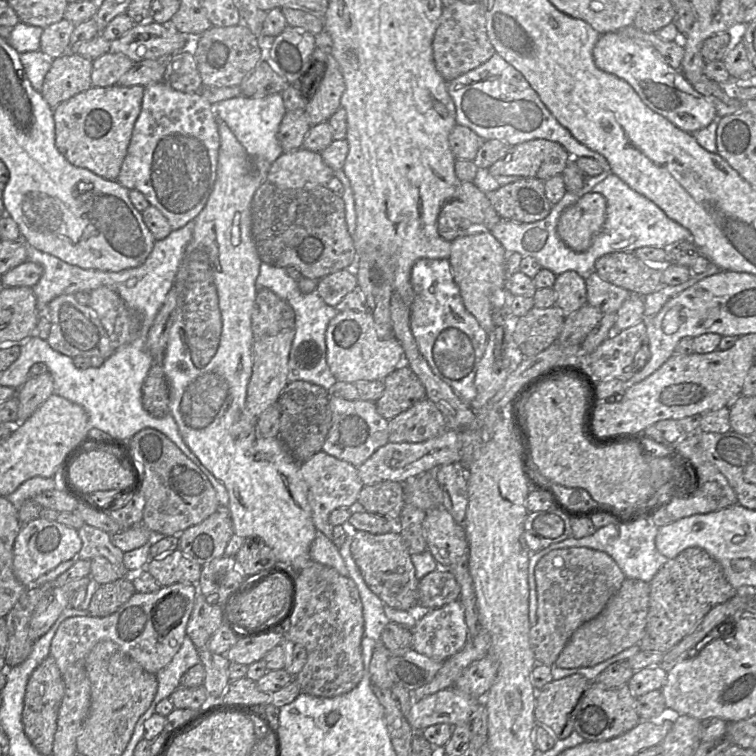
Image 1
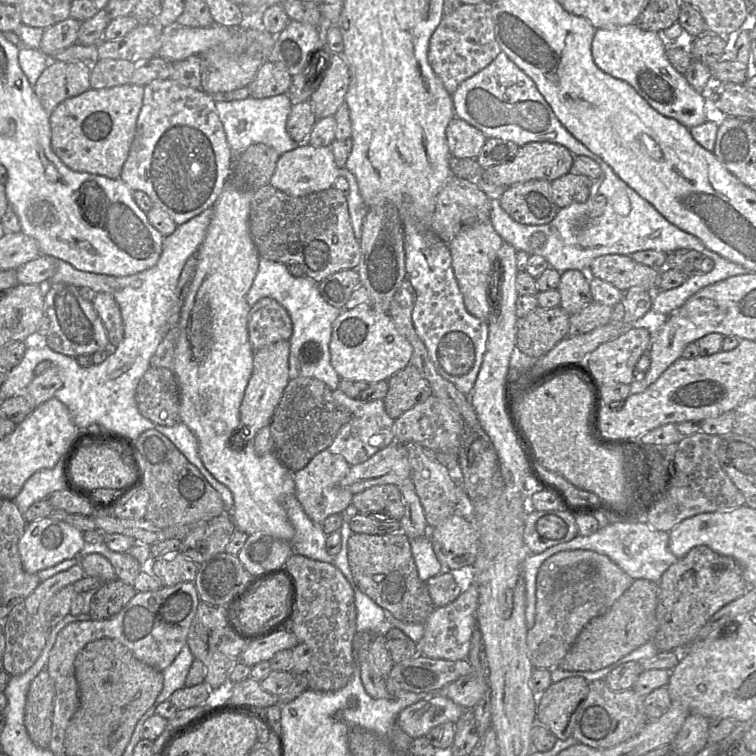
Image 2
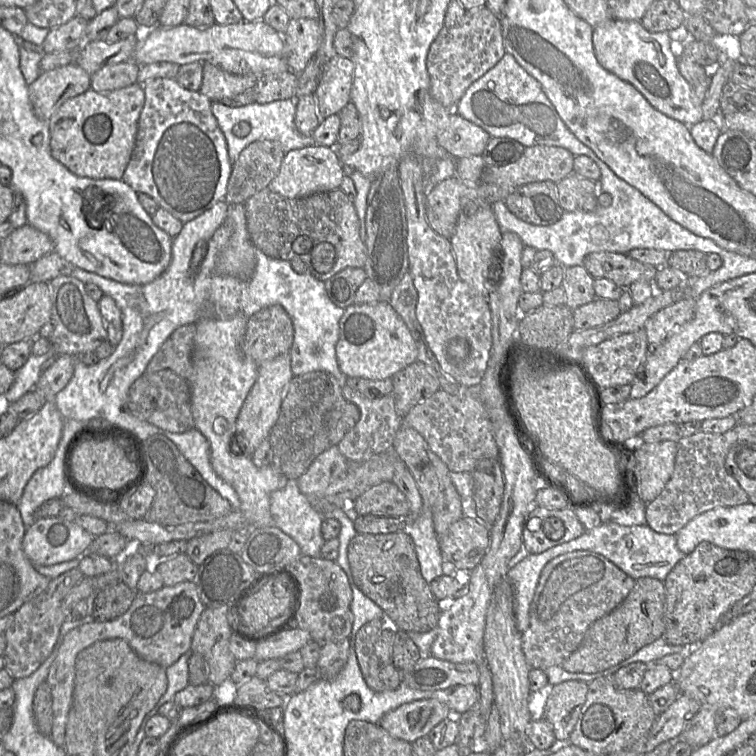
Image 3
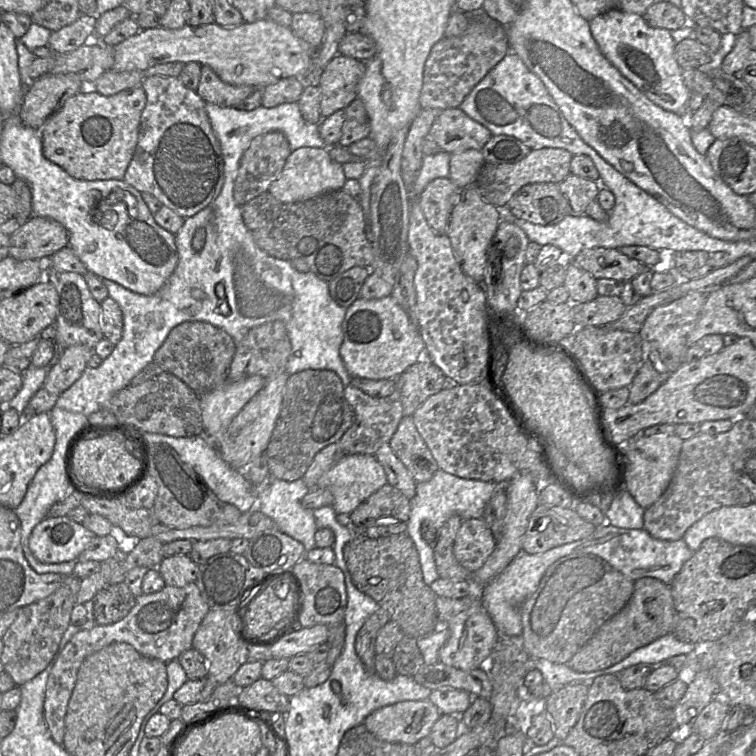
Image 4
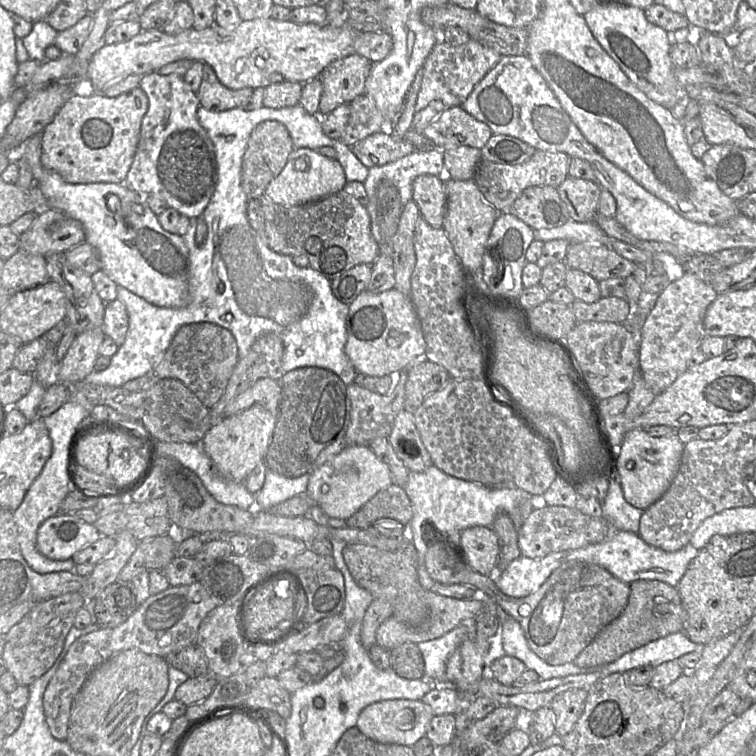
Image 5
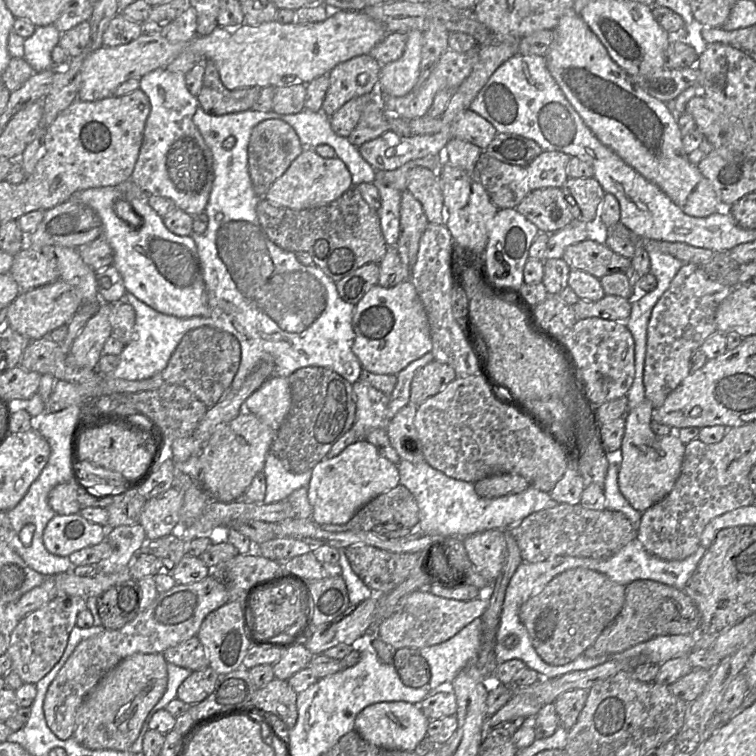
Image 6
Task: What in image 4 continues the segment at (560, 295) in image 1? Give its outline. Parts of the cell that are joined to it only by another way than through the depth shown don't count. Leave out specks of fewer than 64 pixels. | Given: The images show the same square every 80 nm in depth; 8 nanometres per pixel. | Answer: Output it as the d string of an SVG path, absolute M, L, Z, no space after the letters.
M568 262L566 265L566 276L563 285L569 292L569 302L571 303L589 302L598 296L597 279L572 262Z

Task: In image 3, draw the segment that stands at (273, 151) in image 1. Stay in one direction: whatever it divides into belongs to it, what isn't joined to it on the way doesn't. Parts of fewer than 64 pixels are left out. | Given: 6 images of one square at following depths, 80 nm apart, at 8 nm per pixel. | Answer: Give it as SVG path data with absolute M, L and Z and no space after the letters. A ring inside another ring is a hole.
M295 99L278 100L267 104L253 102L242 107L228 106L222 102L212 102L212 112L225 136L229 159L232 163L247 146L258 140L278 142L285 153L315 144L312 136L303 135L296 128ZM241 121L246 121L251 126L250 133L245 137L237 137L233 134L234 126Z

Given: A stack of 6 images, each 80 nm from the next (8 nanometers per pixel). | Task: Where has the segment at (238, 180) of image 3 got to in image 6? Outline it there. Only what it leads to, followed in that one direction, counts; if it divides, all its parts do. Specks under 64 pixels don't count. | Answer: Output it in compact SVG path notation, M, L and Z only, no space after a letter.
M270 119L256 125L248 145L248 170L255 194L264 197L270 186L286 172L303 150L296 131L288 123Z

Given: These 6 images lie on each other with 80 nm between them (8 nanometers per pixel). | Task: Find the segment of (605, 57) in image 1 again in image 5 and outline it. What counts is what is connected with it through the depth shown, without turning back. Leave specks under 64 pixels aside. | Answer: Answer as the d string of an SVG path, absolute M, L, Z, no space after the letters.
M616 2L601 3L583 15L589 29L603 49L619 65L630 81L644 92L654 102L672 109L679 99L686 94L675 77L675 68L670 58L671 42L667 32L651 22L645 16L645 11L635 6Z

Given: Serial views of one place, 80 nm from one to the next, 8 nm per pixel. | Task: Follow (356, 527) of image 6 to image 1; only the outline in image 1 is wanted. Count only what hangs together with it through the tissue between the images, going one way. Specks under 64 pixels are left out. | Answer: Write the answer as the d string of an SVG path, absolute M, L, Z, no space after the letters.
M383 481L364 486L357 502L364 507L365 512L398 521L405 505L404 485L399 482Z

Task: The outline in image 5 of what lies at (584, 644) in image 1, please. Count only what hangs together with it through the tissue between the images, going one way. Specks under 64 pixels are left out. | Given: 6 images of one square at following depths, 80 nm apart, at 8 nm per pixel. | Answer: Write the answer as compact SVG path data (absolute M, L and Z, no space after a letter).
M658 580L630 583L630 596L623 613L606 626L573 661L581 668L612 663L624 654L670 634L683 632L685 611L677 587Z

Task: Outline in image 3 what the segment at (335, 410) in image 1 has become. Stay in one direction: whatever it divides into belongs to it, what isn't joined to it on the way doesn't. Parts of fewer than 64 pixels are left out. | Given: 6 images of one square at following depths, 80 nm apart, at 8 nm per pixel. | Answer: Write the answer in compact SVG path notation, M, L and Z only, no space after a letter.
M348 386L342 387L343 397L357 406L360 418L355 426L348 431L337 444L341 454L349 462L365 462L373 456L392 449L397 431L402 425L402 418L395 410L394 397L391 394L375 399L369 399Z

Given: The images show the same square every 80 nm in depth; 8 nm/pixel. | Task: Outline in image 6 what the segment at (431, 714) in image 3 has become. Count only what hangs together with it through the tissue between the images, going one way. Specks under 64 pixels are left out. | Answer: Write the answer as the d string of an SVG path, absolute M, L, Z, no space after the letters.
M377 702L359 712L354 721L354 730L367 742L385 749L414 751L427 736L429 719L418 705L404 702Z

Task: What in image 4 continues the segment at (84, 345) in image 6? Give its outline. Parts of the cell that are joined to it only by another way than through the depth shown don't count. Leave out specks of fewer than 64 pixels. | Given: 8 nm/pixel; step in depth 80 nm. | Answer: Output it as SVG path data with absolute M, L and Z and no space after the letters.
M76 345L60 352L58 361L49 367L43 388L52 394L61 394L71 387L86 369L92 349Z

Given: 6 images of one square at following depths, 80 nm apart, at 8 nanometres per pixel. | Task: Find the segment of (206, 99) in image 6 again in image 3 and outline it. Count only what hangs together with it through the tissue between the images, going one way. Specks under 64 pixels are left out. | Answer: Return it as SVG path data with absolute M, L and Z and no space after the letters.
M203 63L203 80L199 91L211 102L230 100L247 90L254 90L257 79L254 75L232 74L214 64Z

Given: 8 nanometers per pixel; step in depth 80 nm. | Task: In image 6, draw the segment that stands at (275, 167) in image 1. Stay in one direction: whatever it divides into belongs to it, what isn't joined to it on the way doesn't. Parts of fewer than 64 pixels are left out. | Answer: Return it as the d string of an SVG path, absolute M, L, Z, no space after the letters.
M304 149L286 172L268 189L263 198L270 203L292 210L312 209L328 205L353 186L351 174L338 157L323 158L314 149Z

